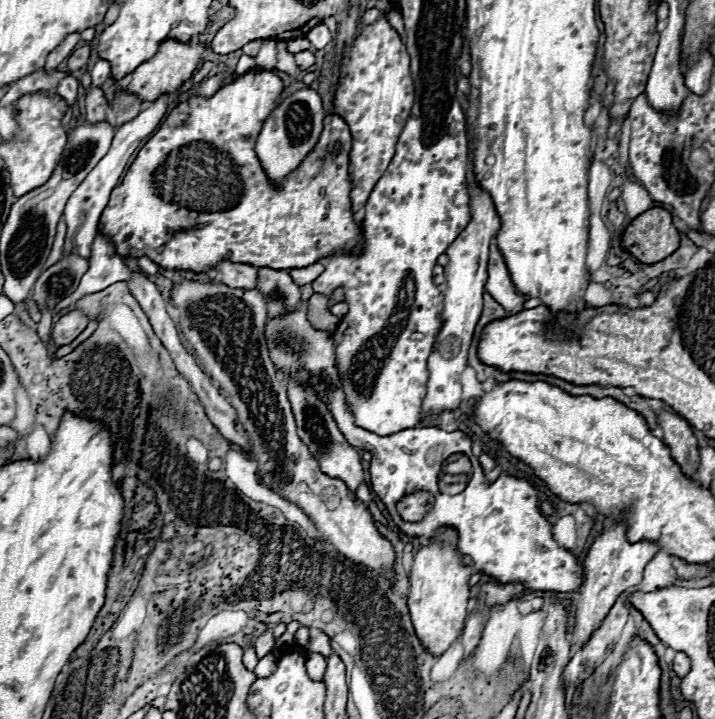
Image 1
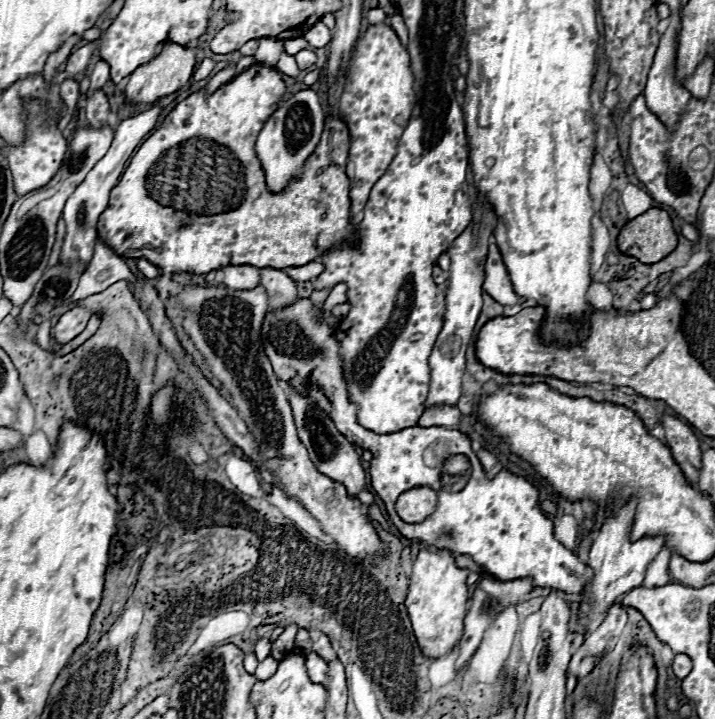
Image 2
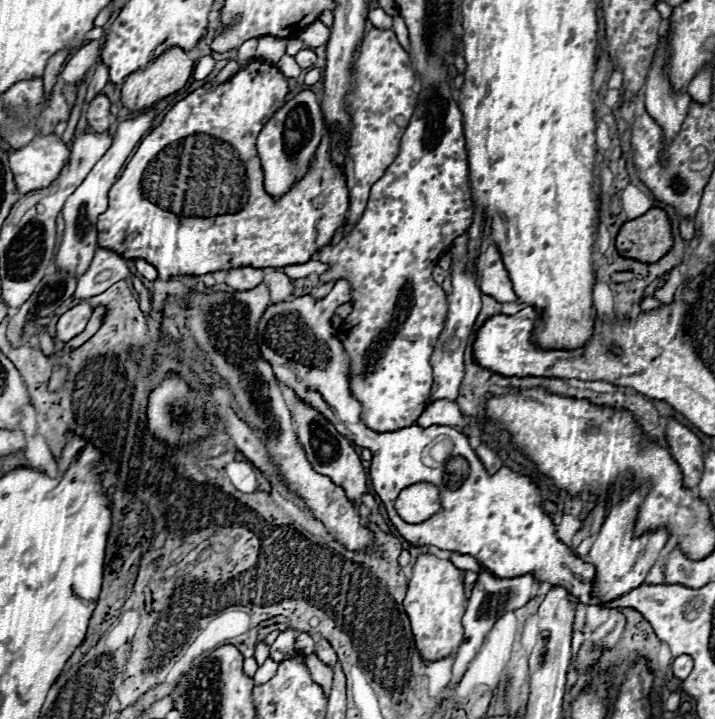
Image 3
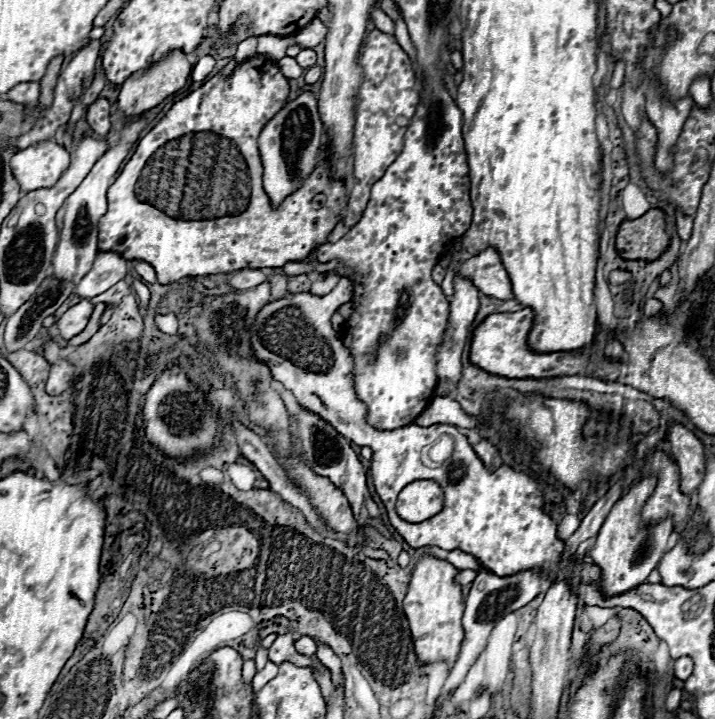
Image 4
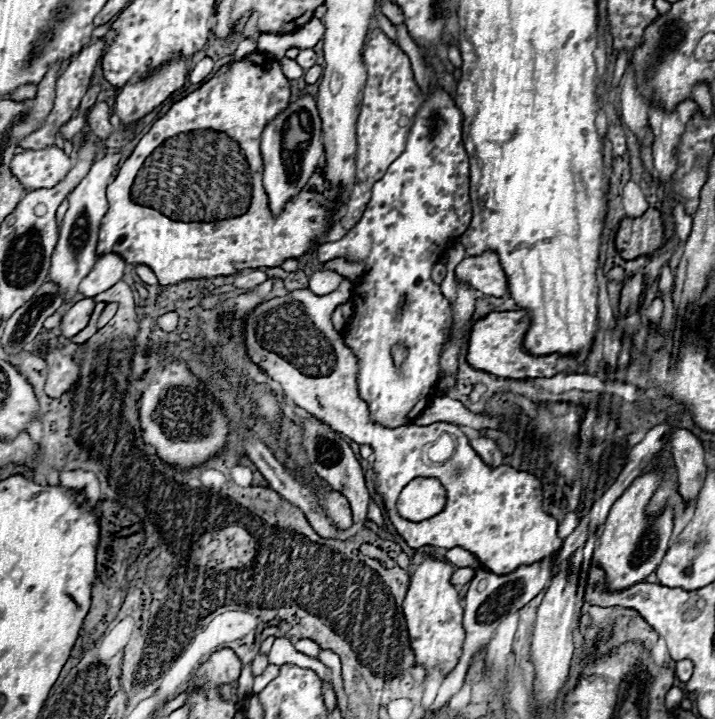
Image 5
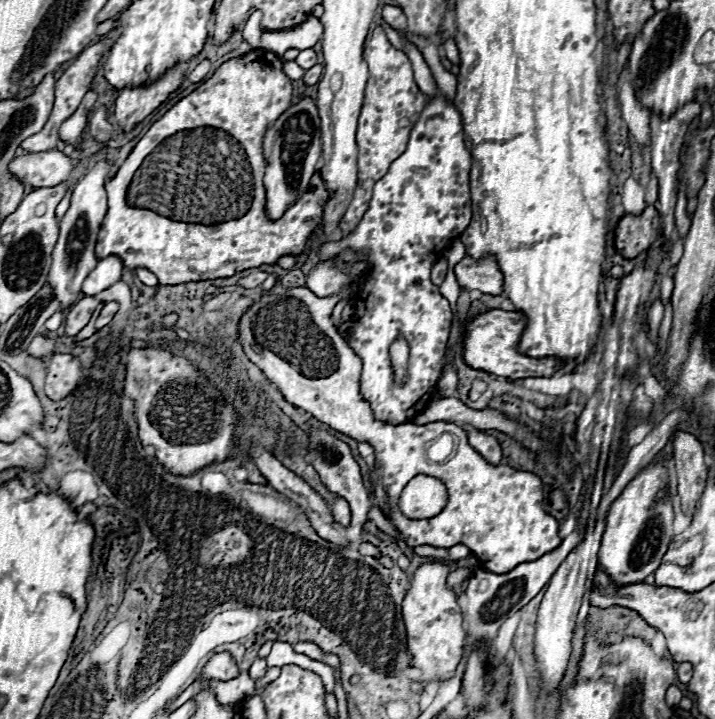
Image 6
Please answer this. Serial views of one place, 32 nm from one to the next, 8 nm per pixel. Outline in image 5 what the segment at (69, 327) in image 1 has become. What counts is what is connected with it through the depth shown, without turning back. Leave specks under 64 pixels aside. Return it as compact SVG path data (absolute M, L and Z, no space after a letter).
M84 298L84 300L76 302L76 304L64 314L64 318L62 318L62 322L60 322L62 336L64 336L64 338L76 336L76 334L88 324L94 306L96 306L94 298Z

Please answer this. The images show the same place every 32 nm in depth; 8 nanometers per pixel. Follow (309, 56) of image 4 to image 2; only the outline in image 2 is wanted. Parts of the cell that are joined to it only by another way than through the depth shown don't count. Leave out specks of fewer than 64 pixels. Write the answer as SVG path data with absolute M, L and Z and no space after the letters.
M300 50L296 56L296 62L298 62L298 66L304 70L304 68L310 68L314 62L316 62L316 54L312 52L312 50Z

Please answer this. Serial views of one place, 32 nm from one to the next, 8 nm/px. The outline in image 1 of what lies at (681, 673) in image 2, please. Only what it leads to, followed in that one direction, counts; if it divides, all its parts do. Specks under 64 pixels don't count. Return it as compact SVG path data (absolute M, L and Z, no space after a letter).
M676 652L676 658L674 658L674 672L684 678L688 672L690 672L690 658L684 654L684 652Z

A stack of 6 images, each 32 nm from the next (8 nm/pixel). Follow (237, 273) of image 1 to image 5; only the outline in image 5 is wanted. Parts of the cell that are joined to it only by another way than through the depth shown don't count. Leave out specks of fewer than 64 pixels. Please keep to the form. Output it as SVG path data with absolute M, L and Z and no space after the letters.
M254 270L254 272L248 272L248 274L238 274L234 286L236 288L244 288L244 290L250 290L250 288L256 288L258 284L262 284L268 276L260 270Z

